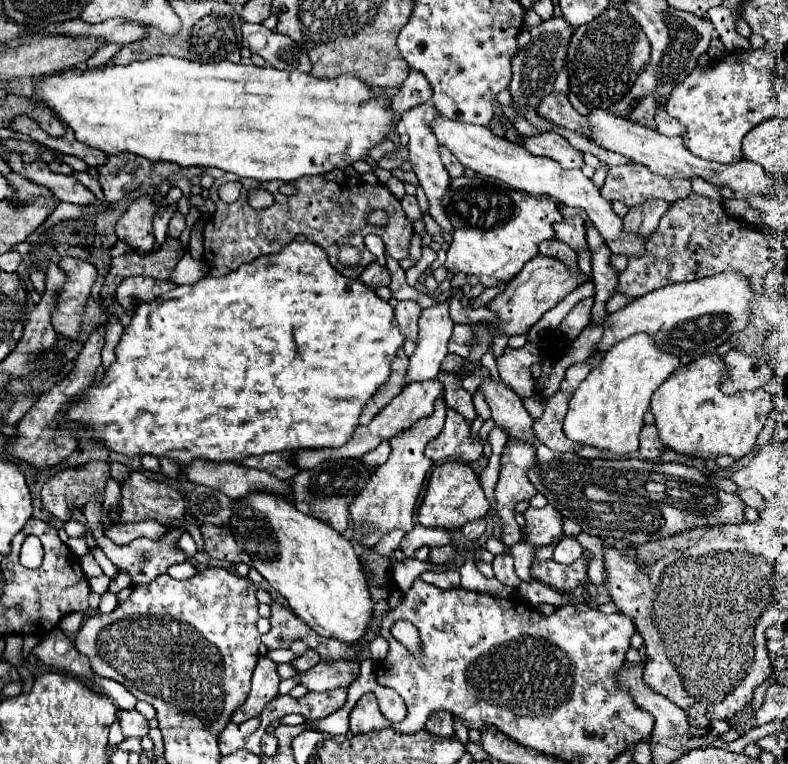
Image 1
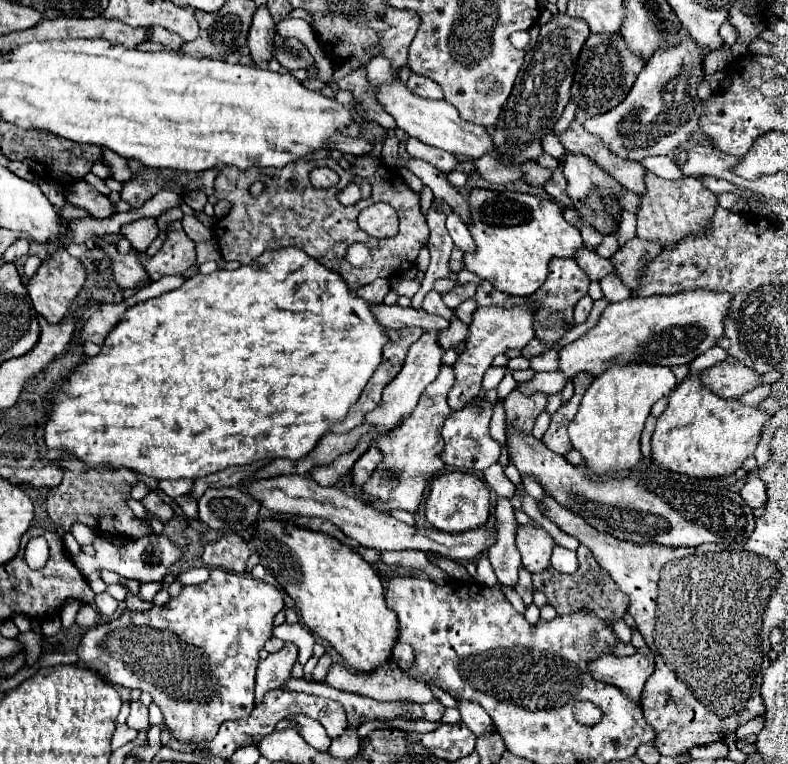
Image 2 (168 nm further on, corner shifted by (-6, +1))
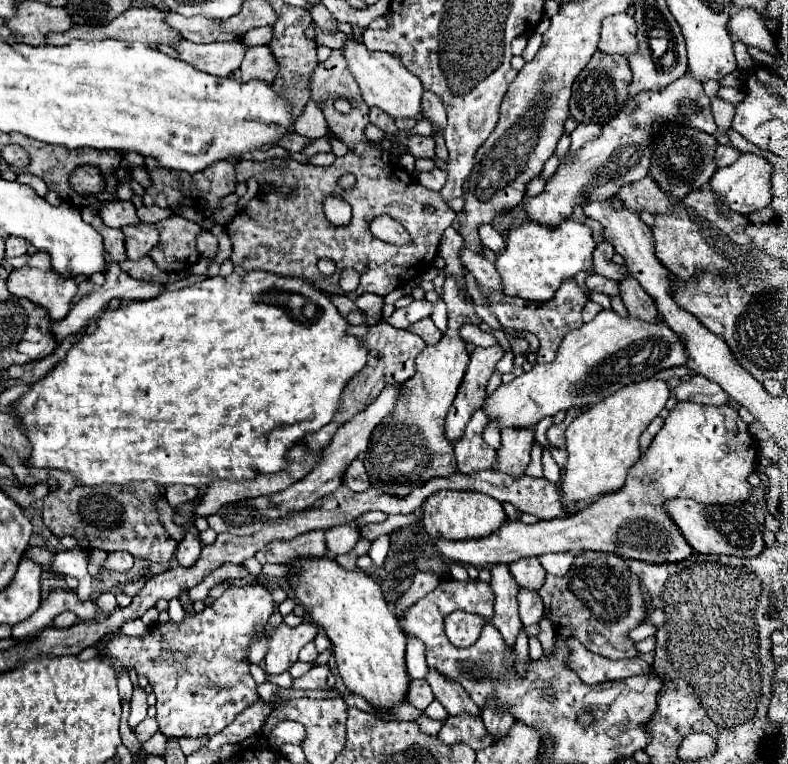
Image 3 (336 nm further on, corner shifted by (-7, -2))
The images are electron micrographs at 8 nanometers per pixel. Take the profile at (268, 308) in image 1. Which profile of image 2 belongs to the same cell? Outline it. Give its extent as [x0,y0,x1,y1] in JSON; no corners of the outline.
[43,248,389,480]

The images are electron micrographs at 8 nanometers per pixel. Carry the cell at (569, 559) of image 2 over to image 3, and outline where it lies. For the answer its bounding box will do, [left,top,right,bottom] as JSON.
[540,551,574,577]

